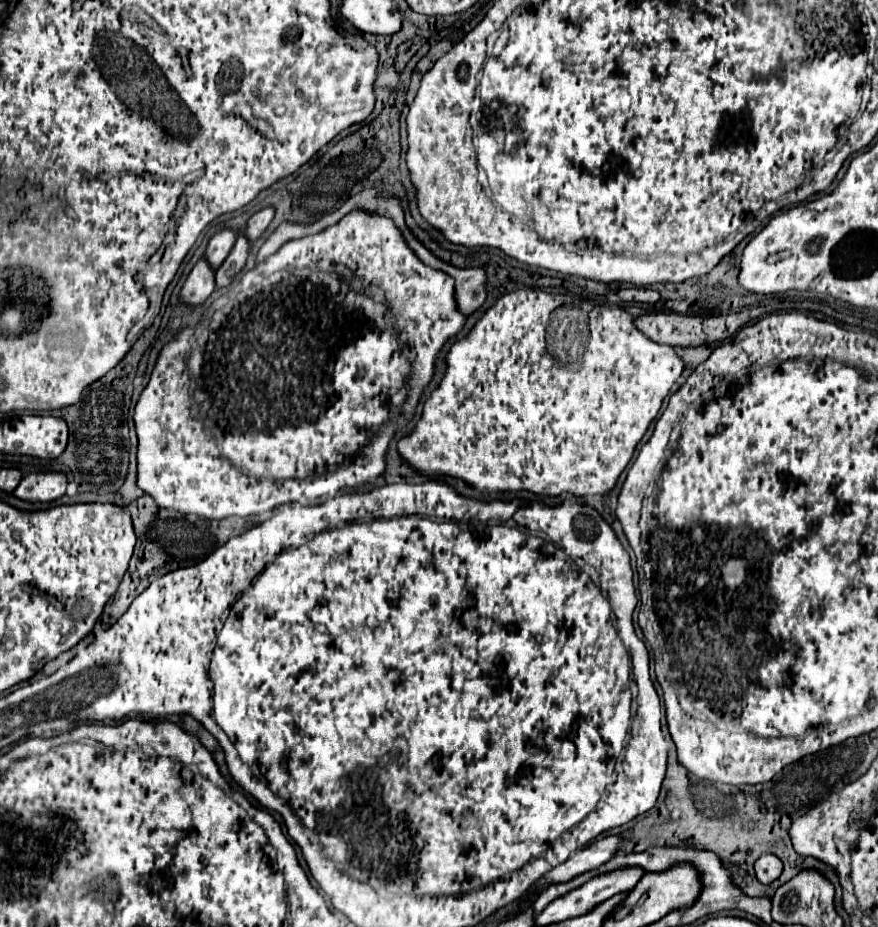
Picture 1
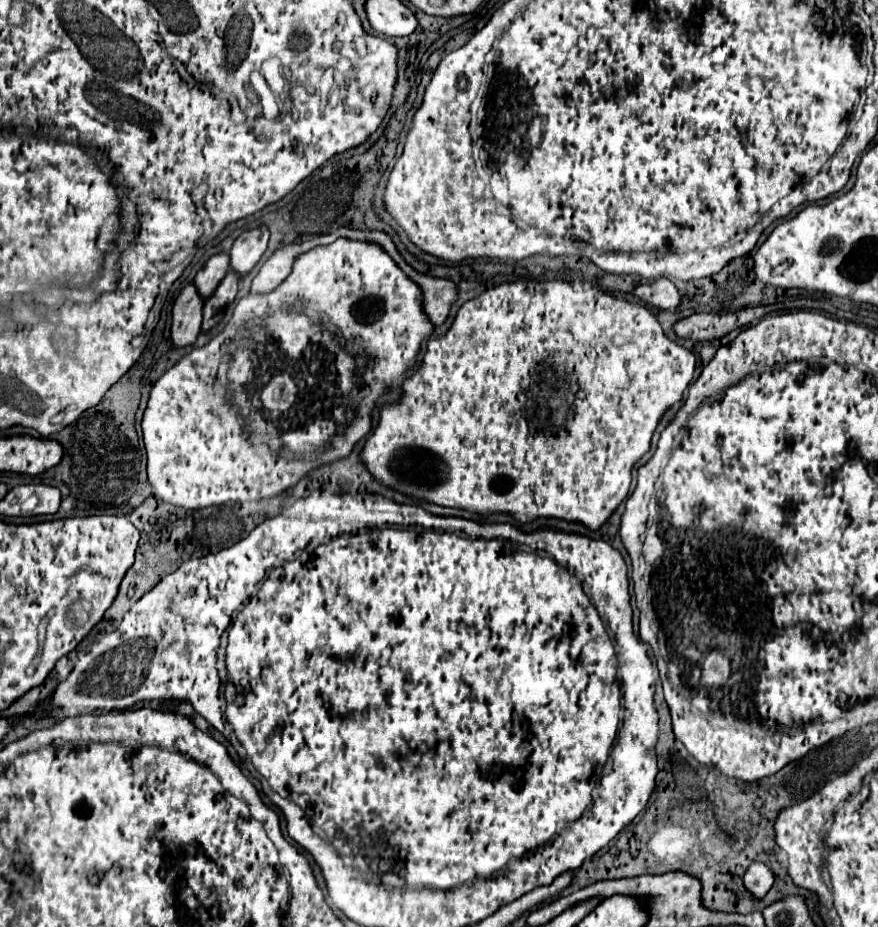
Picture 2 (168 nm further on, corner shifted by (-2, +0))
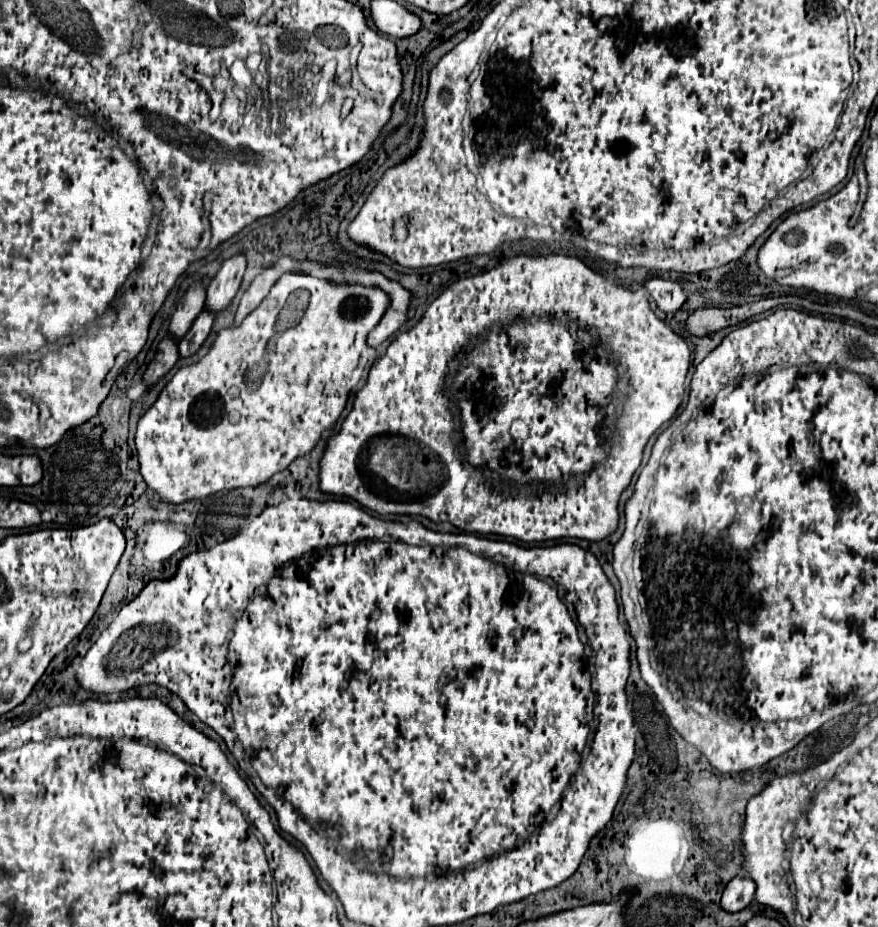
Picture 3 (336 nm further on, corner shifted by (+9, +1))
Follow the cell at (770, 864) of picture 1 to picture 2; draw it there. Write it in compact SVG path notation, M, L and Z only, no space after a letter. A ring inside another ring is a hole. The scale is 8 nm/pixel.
M758 861L752 863L752 865L748 867L746 875L744 875L744 885L746 885L746 889L748 889L754 897L758 897L758 899L762 899L762 897L770 891L772 883L774 883L774 873L772 873L772 869L770 869L768 865L764 865L764 863L758 863Z

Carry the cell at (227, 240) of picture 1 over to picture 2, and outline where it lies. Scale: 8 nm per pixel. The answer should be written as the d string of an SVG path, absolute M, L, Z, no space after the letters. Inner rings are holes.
M218 253L218 255L212 255L206 265L198 271L194 283L200 291L202 297L208 297L210 293L214 293L216 285L222 281L222 277L228 273L228 267L230 267L230 257L228 253Z

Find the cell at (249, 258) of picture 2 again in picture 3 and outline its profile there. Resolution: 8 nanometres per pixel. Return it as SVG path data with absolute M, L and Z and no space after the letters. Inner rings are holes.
M237 254L231 260L225 260L217 276L211 280L207 286L207 296L205 296L205 310L219 314L223 312L231 300L235 298L241 278L245 272L245 256Z

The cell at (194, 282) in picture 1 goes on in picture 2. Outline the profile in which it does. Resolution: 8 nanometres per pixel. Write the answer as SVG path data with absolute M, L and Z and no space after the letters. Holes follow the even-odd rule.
M188 283L172 309L172 343L184 347L196 341L202 325L204 299L194 283Z

